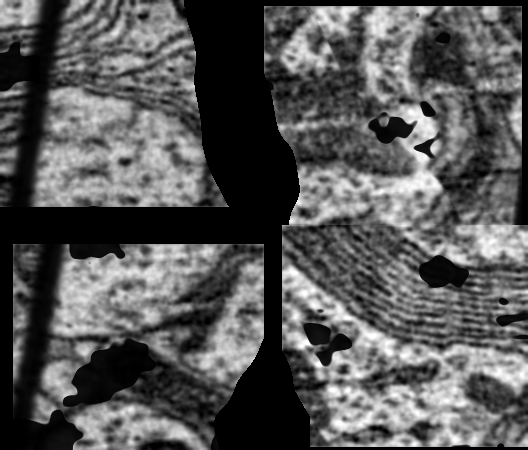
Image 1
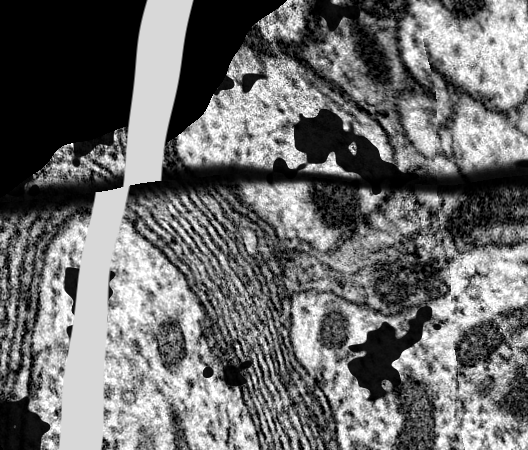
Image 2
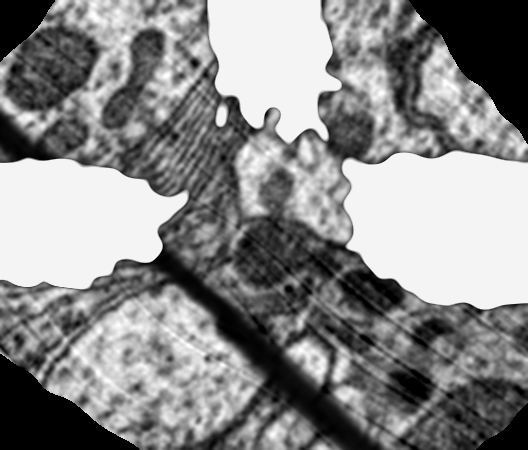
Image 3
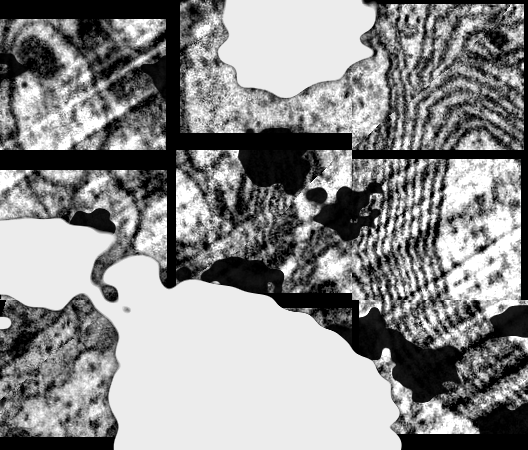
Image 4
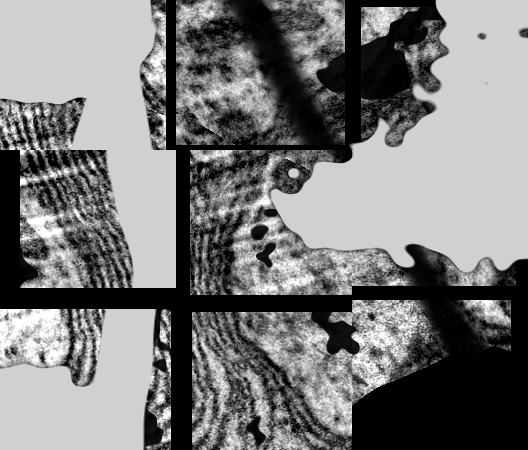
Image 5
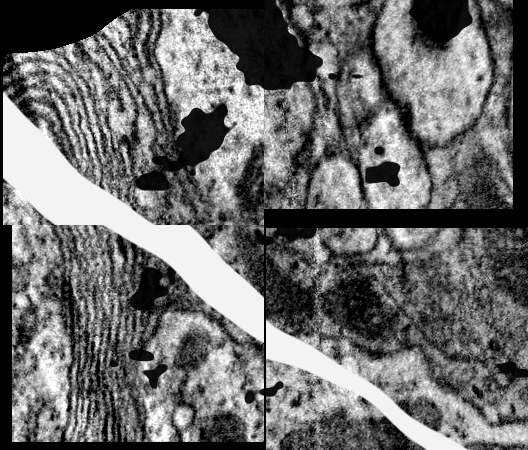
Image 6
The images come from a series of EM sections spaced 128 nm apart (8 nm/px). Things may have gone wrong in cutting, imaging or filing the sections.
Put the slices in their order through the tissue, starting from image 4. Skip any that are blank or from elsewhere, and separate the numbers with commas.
4, 1, 5, 2, 6, 3

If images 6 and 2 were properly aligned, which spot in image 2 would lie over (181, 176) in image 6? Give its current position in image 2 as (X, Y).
(259, 192)

